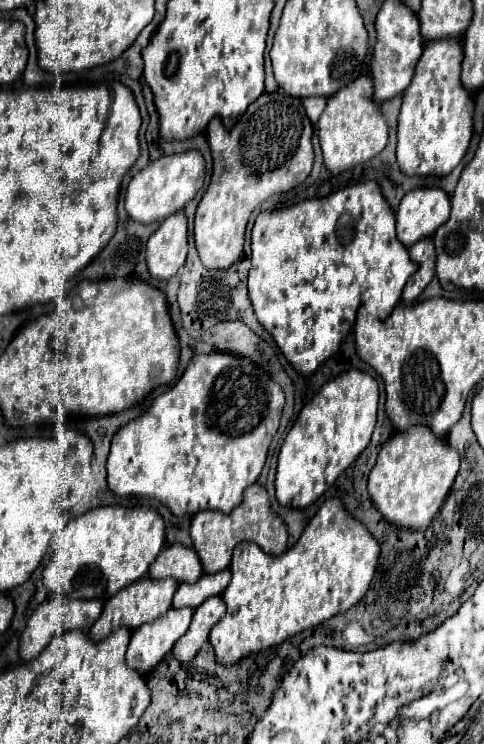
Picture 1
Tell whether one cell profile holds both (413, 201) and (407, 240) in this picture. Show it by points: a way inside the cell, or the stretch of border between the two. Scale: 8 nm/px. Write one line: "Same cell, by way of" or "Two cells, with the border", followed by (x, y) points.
Same cell, by way of (403, 209), (407, 220), (411, 236)

